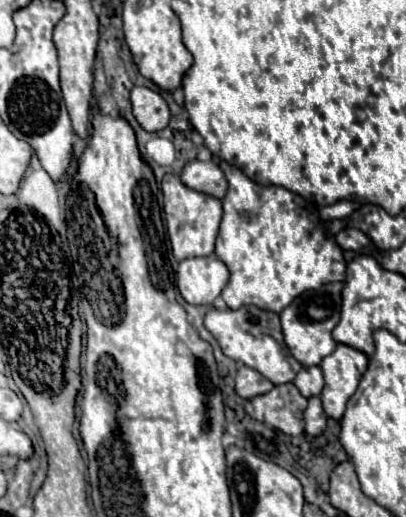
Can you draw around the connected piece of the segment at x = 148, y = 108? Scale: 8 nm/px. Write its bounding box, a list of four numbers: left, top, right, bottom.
[129,86,171,132]

